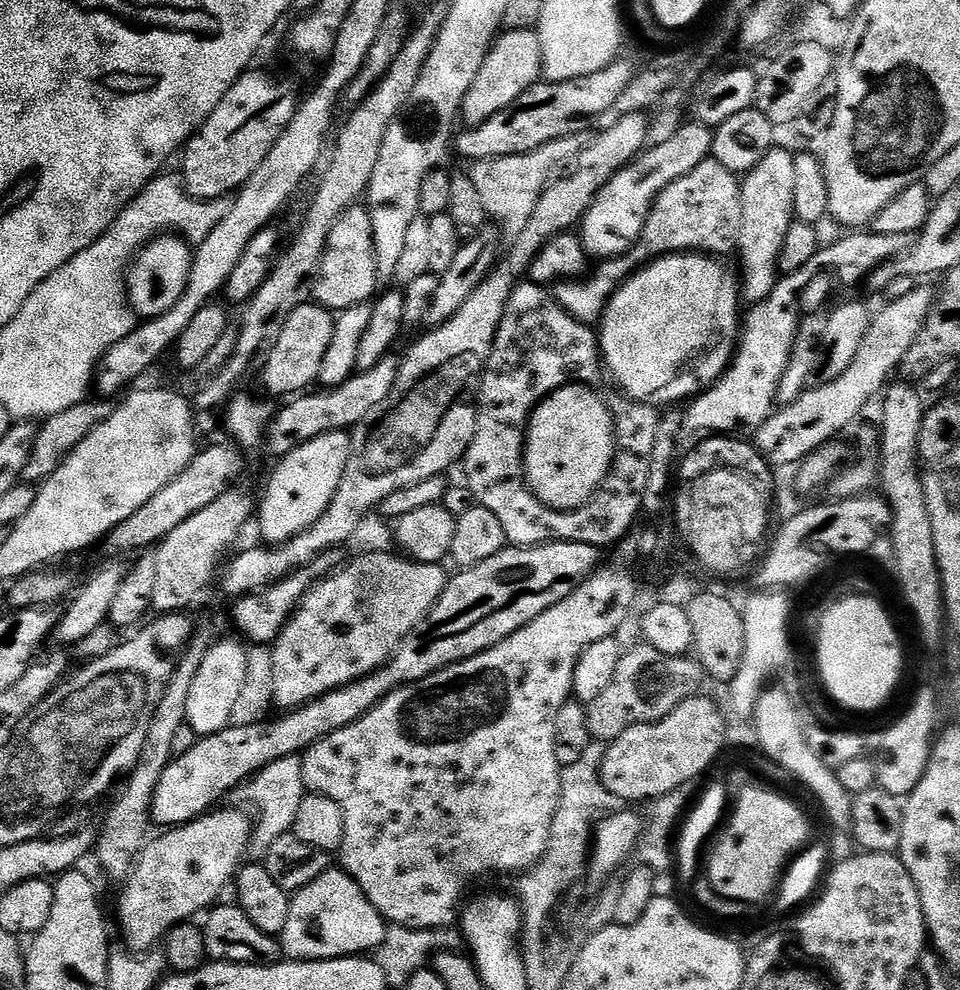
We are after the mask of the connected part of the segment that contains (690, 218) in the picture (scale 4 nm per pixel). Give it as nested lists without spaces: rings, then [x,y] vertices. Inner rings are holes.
[[[711,158],[702,161],[690,174],[678,178],[658,194],[642,234],[628,255],[599,261],[585,280],[577,278],[555,285],[556,303],[578,322],[592,326],[604,315],[604,307],[617,288],[648,261],[673,252],[698,252],[713,258],[724,258],[727,252],[735,253],[742,230],[740,185],[737,173],[726,170],[726,166]]]

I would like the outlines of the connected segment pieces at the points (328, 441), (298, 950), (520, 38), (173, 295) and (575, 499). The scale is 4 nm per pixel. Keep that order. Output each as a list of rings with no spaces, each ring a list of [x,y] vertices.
[[[347,431],[318,434],[310,442],[299,444],[290,454],[279,457],[276,469],[264,488],[264,497],[258,500],[260,536],[265,545],[285,544],[290,538],[308,531],[326,514],[348,460],[354,451],[354,440]]]
[[[329,867],[328,871],[314,878],[310,886],[298,890],[291,901],[290,916],[286,918],[286,930],[282,937],[282,952],[289,961],[339,960],[342,956],[360,956],[378,949],[383,942],[386,929],[384,917],[366,898],[358,882],[354,882],[354,878],[339,867]]]
[[[523,28],[497,35],[492,49],[488,51],[488,57],[478,70],[478,78],[474,78],[474,86],[470,86],[464,99],[463,123],[475,126],[494,118],[498,110],[506,110],[506,106],[513,104],[527,88],[537,83],[541,76],[540,37],[535,31]]]
[[[161,234],[136,253],[126,273],[126,299],[140,318],[161,316],[182,298],[192,265],[193,249],[176,234]]]
[[[573,382],[566,387],[559,388],[558,391],[548,395],[542,403],[532,412],[532,416],[526,425],[525,431],[525,448],[524,448],[524,474],[528,483],[529,490],[536,496],[536,500],[543,502],[548,508],[552,508],[560,512],[569,512],[576,508],[580,508],[586,503],[599,488],[602,481],[608,476],[612,463],[615,460],[615,417],[609,408],[609,405],[600,400],[599,396],[587,385]]]

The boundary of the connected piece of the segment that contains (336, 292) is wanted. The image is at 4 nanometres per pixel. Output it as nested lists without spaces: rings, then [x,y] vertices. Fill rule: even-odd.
[[[353,206],[340,215],[328,234],[320,271],[310,289],[315,303],[339,314],[350,306],[369,303],[377,295],[374,234],[367,207]]]

